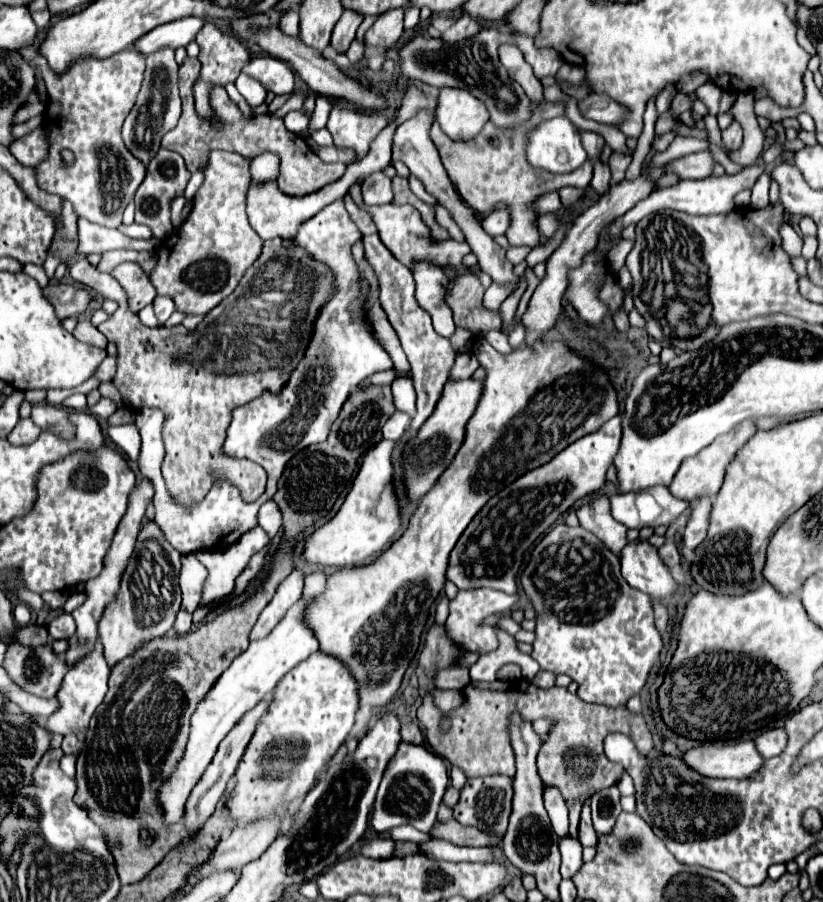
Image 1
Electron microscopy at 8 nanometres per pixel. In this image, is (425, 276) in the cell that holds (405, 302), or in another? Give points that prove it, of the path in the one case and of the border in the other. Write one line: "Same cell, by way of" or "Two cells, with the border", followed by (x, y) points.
Two cells, with the border (412, 269), (415, 280), (415, 297), (418, 304), (426, 312), (429, 312), (434, 330), (440, 336), (451, 339)

